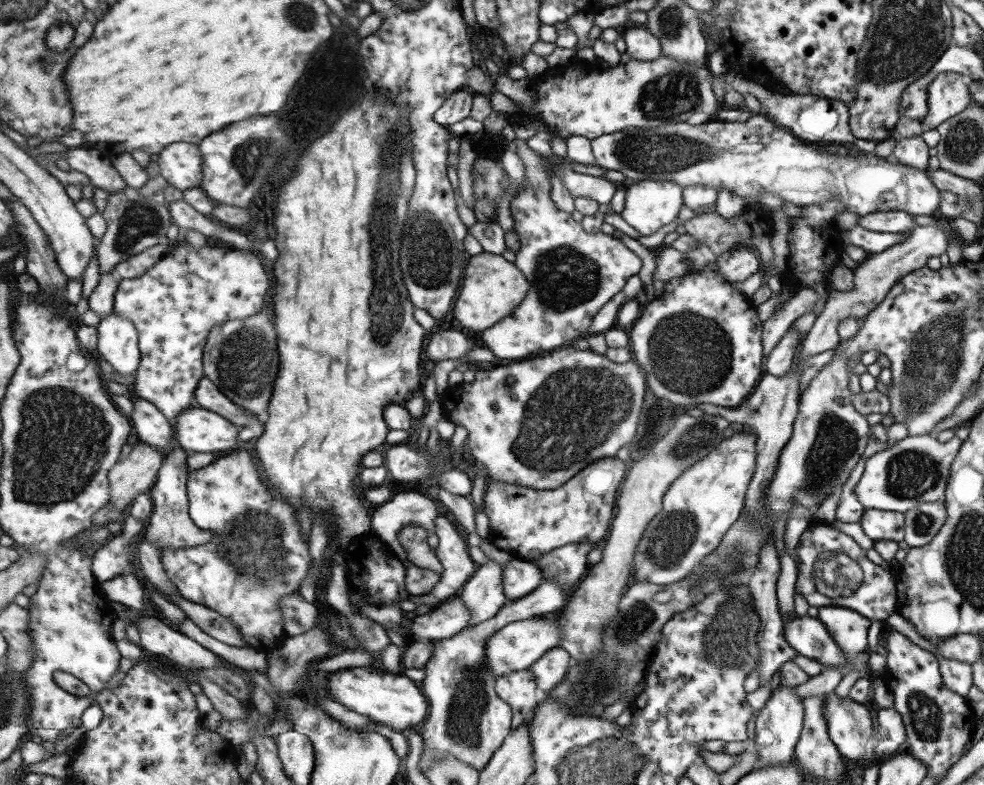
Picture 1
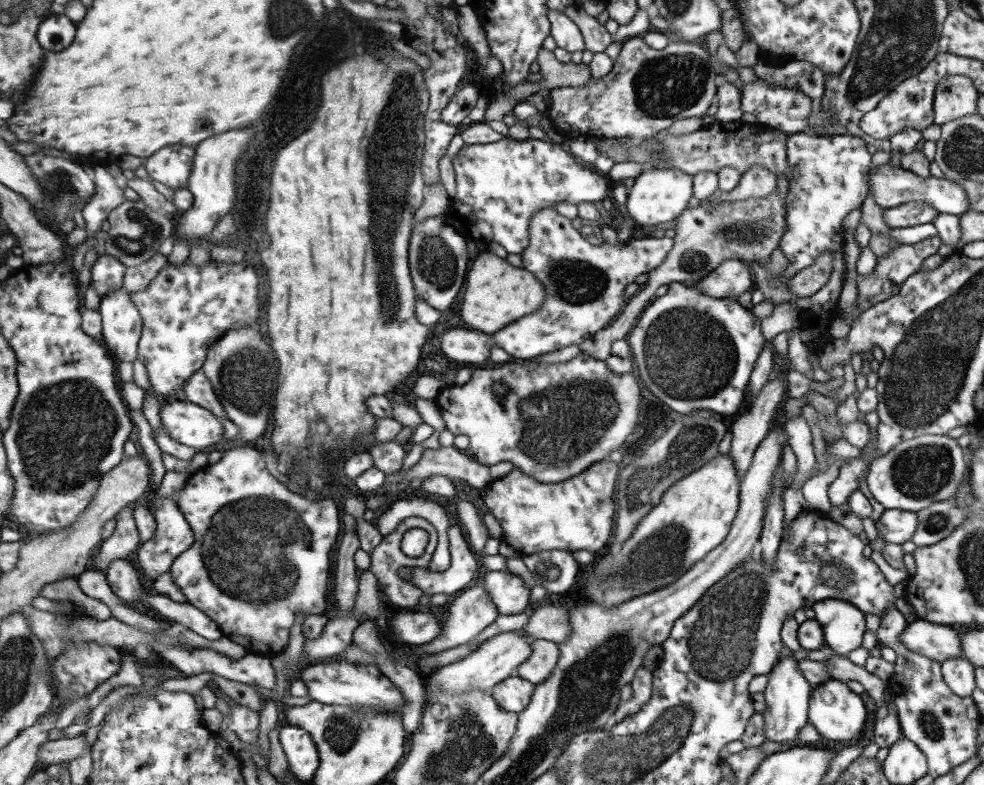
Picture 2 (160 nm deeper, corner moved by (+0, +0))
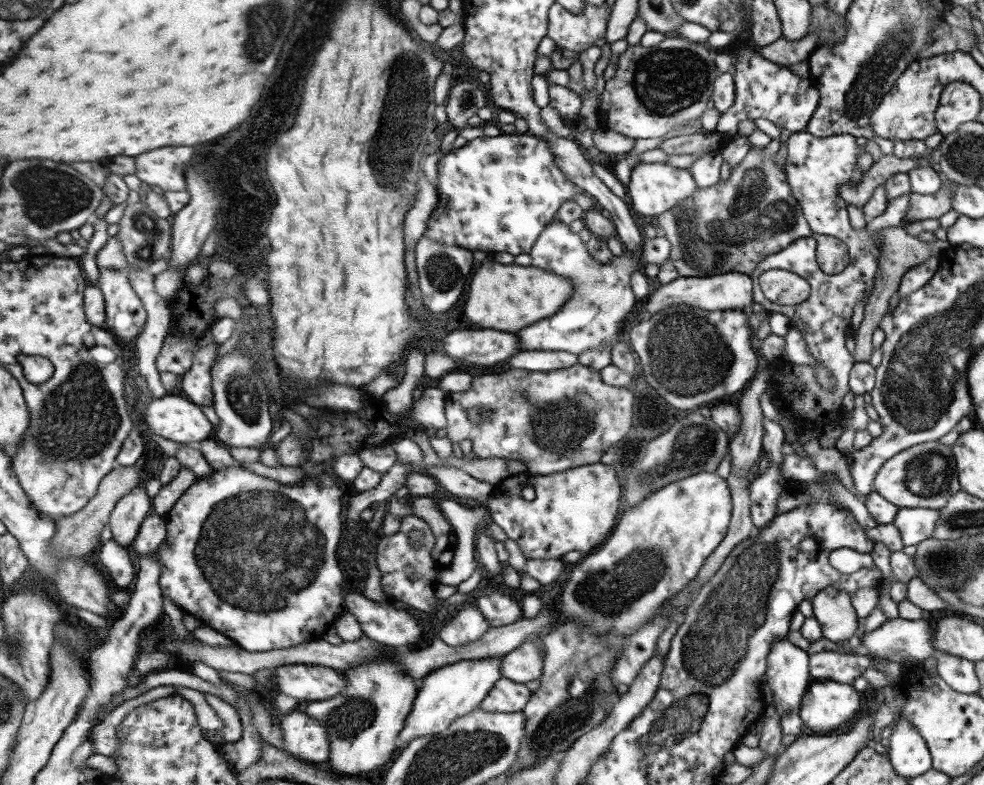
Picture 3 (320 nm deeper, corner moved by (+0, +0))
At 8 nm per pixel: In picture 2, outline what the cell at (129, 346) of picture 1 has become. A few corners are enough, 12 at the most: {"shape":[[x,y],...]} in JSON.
{"shape":[[125,288],[102,298],[106,348],[140,360],[144,321]]}

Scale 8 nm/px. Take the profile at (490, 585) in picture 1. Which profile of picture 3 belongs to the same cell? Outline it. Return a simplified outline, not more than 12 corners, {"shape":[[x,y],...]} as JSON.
{"shape":[[462,604],[439,631],[453,648],[493,628],[478,605]]}

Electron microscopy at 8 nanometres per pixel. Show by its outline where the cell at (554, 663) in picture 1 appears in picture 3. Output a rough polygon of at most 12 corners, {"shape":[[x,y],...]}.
{"shape":[[524,642],[504,655],[503,676],[518,683],[544,674],[545,658]]}

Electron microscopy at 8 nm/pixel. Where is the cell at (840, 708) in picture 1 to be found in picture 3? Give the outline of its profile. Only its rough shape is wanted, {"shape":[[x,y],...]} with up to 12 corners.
{"shape":[[811,678],[798,715],[813,734],[855,720],[849,684]]}

